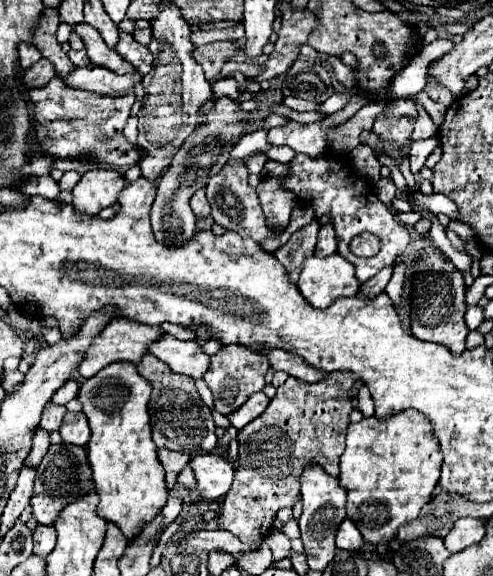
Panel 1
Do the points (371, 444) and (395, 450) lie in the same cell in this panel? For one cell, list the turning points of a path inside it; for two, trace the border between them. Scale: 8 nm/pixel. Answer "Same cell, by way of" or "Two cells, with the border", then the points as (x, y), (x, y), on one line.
Same cell, by way of (386, 442)

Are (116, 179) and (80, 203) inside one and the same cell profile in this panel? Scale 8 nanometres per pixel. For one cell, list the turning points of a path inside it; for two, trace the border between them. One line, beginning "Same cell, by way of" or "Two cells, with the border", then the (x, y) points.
Same cell, by way of (85, 195)

